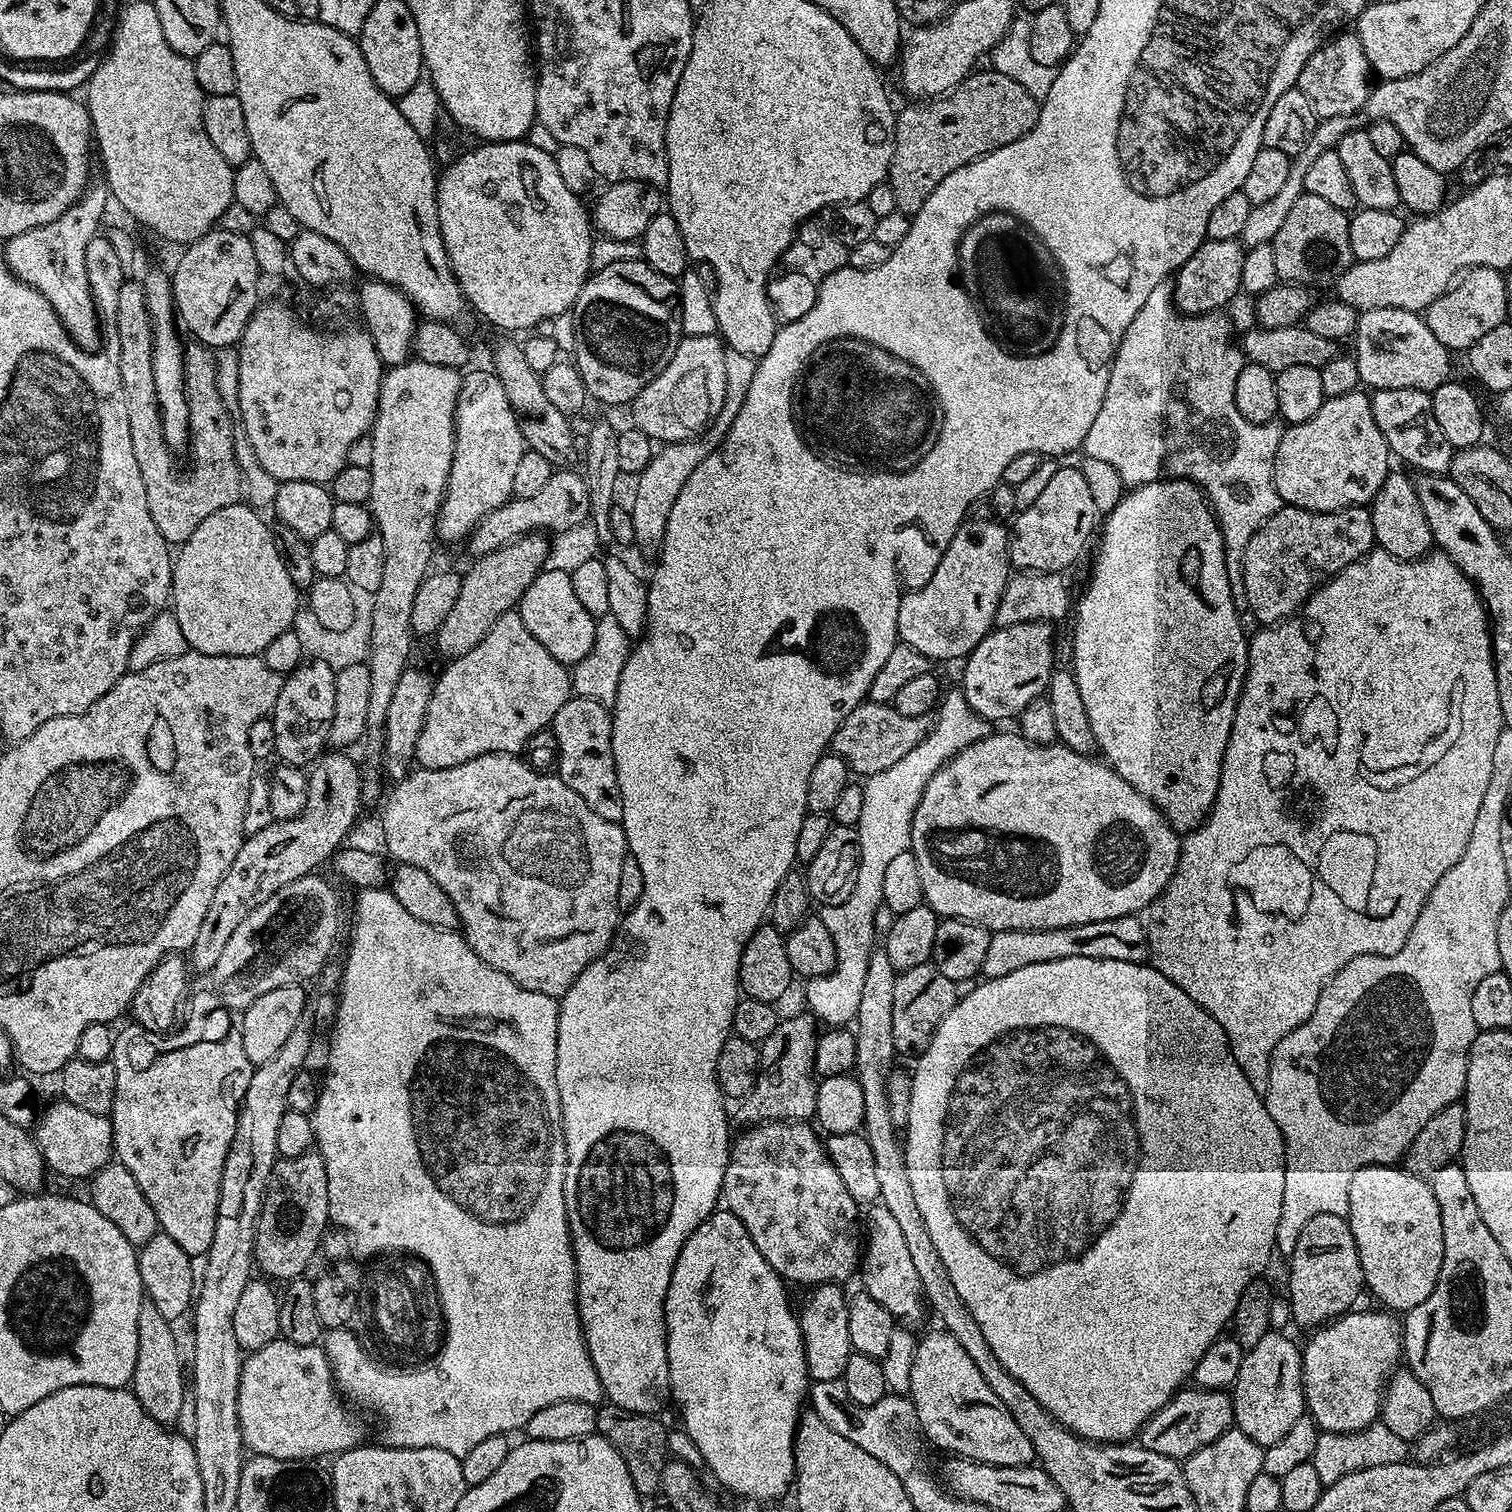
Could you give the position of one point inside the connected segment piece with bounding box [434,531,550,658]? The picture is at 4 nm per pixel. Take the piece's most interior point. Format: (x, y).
(494, 584)

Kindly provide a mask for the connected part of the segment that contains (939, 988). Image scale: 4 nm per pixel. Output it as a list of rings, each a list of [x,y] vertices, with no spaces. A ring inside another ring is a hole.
[[[929,962],[899,973],[894,982],[894,1046],[901,1057],[923,1052],[936,1033],[936,1028],[950,1014],[958,999],[957,981],[946,978],[942,970]]]

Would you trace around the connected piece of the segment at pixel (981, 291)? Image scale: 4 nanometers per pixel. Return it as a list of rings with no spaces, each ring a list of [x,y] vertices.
[[[988,212],[964,230],[958,245],[958,279],[972,299],[988,333],[1000,347],[1013,356],[1037,356],[1052,349],[1061,325],[1055,312],[1065,311],[1066,289],[1060,279],[1060,267],[1048,253],[1048,247],[1017,216],[1008,212]]]

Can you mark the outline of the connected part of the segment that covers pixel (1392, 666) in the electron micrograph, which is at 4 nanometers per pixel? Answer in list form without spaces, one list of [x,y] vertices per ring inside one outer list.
[[[1373,547],[1358,562],[1329,576],[1295,616],[1256,631],[1260,632],[1253,631],[1248,641],[1248,673],[1222,758],[1216,800],[1204,823],[1181,839],[1176,872],[1162,894],[1139,913],[1139,918],[1146,930],[1152,967],[1166,974],[1178,990],[1186,990],[1226,1030],[1242,1074],[1262,1094],[1268,1085],[1272,1051],[1286,1034],[1314,1014],[1314,1006],[1318,1006],[1318,998],[1334,974],[1359,956],[1398,954],[1406,946],[1426,898],[1438,886],[1438,878],[1466,854],[1486,786],[1490,786],[1494,745],[1504,729],[1504,719],[1498,702],[1490,617],[1475,584],[1439,550],[1419,560],[1399,560],[1384,548]]]

